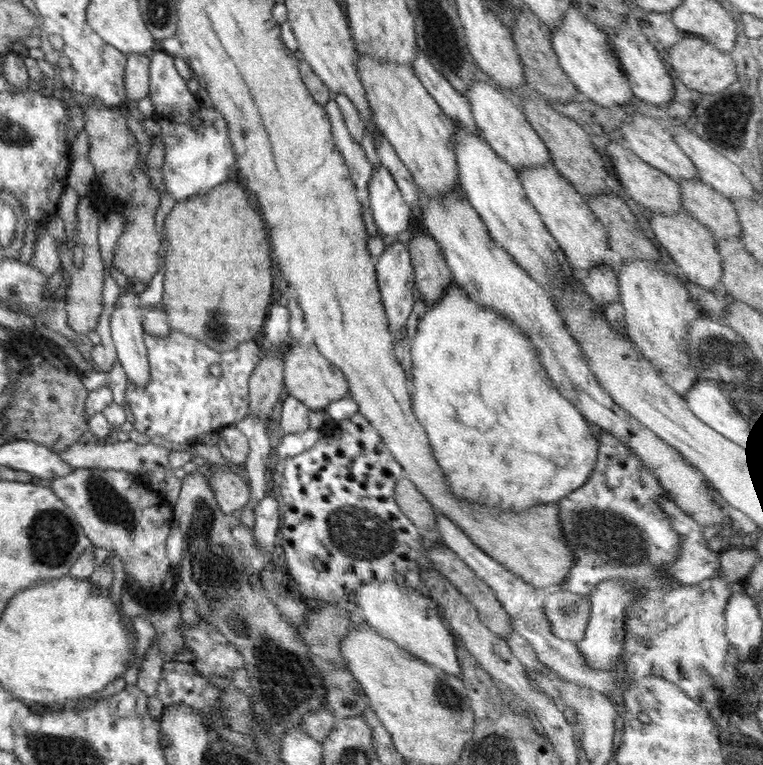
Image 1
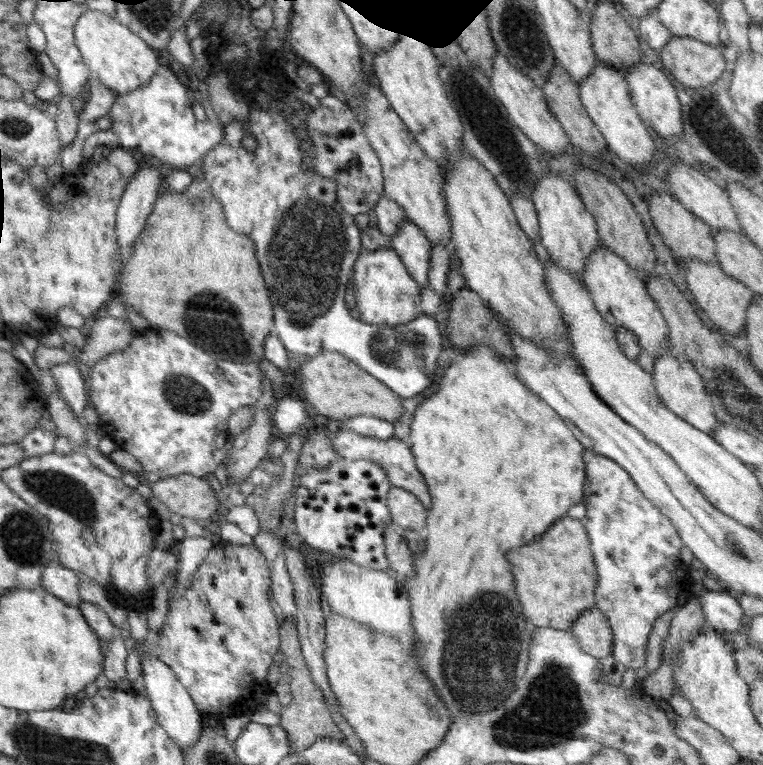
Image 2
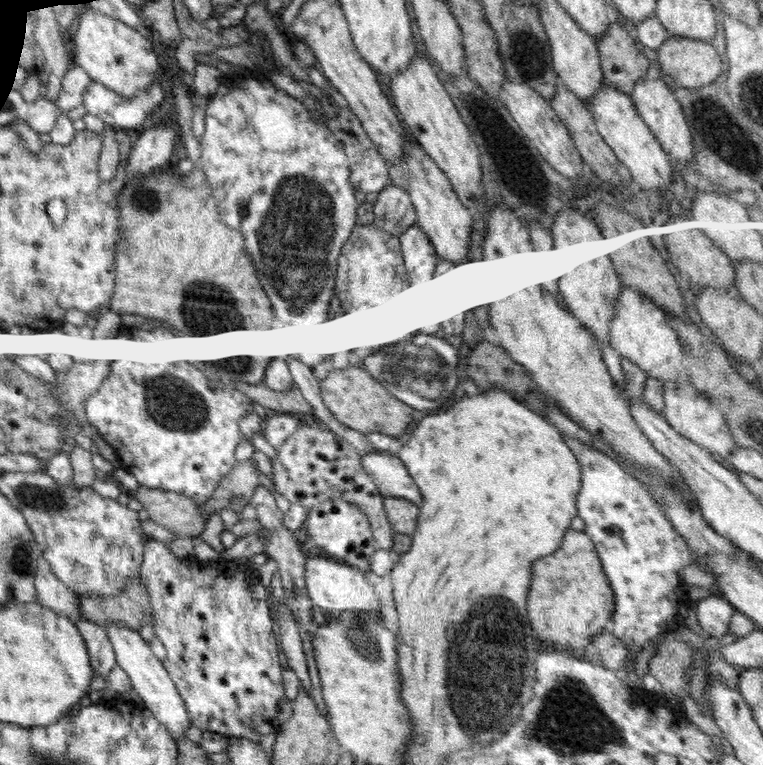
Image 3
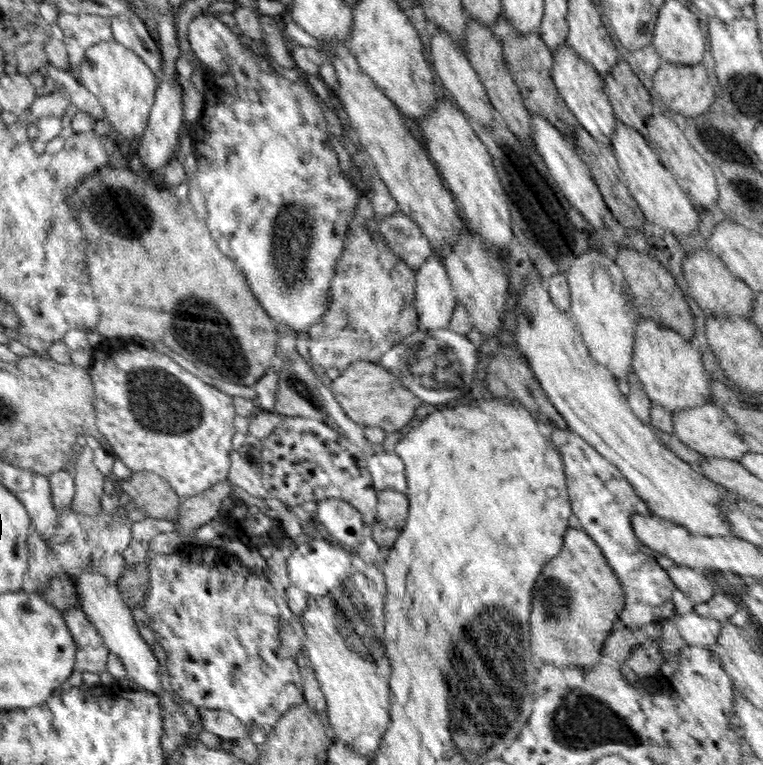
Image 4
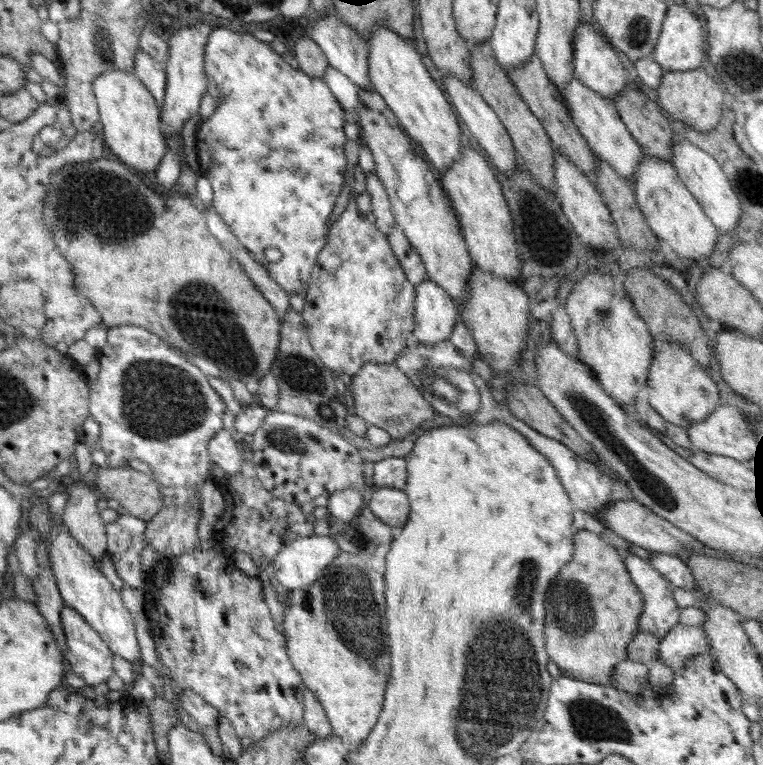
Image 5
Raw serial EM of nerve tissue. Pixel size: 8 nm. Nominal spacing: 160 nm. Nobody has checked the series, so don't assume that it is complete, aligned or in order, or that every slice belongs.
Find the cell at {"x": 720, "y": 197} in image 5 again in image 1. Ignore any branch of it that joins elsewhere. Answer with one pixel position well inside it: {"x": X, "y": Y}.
{"x": 652, "y": 86}

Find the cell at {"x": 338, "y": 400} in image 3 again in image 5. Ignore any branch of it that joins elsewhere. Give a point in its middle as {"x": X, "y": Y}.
{"x": 385, "y": 397}

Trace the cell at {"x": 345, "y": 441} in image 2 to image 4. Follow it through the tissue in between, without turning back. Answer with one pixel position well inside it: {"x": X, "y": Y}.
{"x": 389, "y": 474}

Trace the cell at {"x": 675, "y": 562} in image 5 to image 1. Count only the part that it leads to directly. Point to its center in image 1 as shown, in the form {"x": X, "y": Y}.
{"x": 745, "y": 630}

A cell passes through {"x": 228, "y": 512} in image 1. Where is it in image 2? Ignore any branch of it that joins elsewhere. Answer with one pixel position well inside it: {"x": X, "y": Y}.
{"x": 187, "y": 496}

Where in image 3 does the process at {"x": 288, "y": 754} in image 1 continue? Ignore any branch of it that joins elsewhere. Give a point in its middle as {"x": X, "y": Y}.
{"x": 247, "y": 757}

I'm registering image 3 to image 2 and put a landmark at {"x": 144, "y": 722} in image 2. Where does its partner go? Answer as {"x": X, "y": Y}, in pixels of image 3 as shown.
{"x": 146, "y": 737}

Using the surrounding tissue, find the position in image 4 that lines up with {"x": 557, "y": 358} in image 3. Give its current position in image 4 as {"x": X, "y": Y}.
{"x": 560, "y": 348}

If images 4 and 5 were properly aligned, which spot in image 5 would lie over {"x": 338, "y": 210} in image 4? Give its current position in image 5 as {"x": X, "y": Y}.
{"x": 336, "y": 204}

